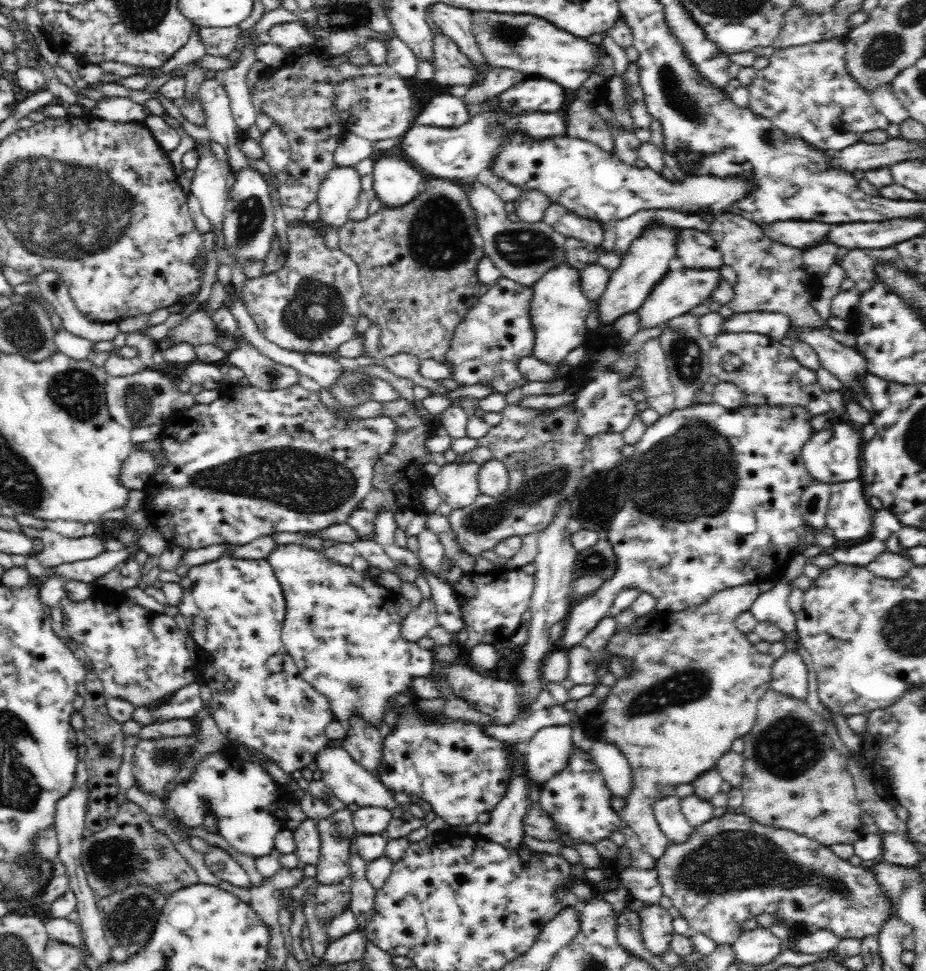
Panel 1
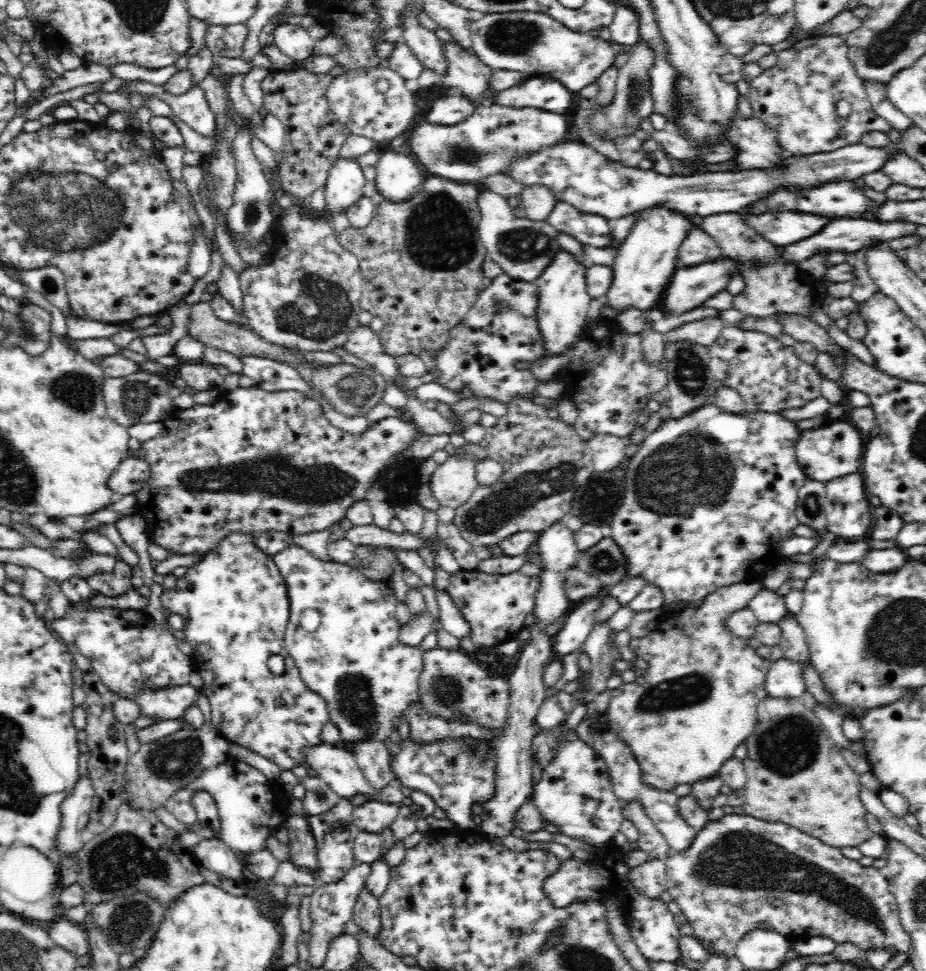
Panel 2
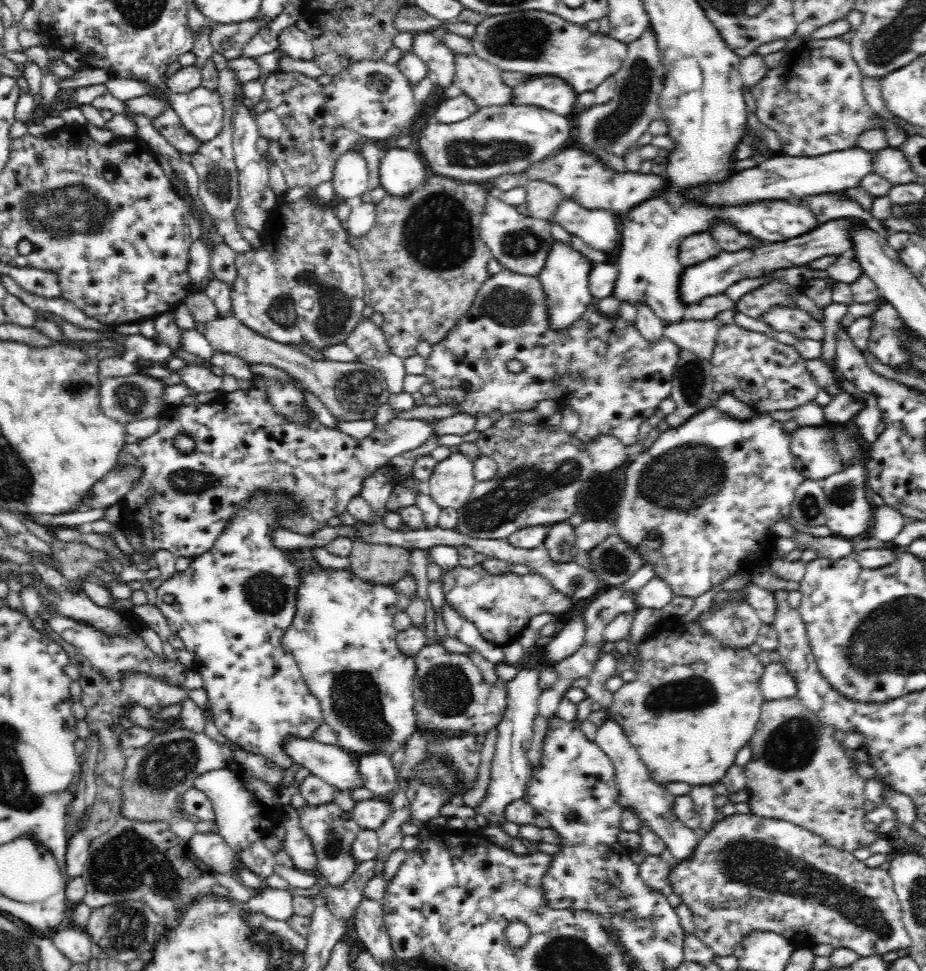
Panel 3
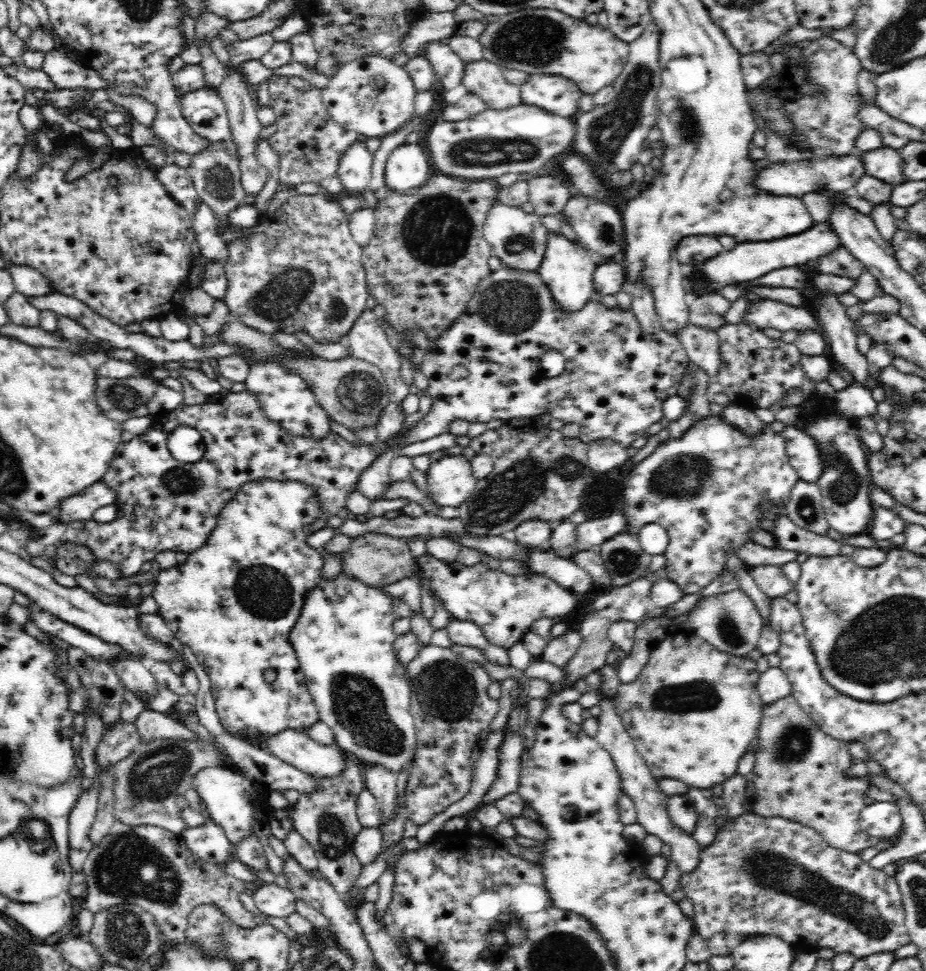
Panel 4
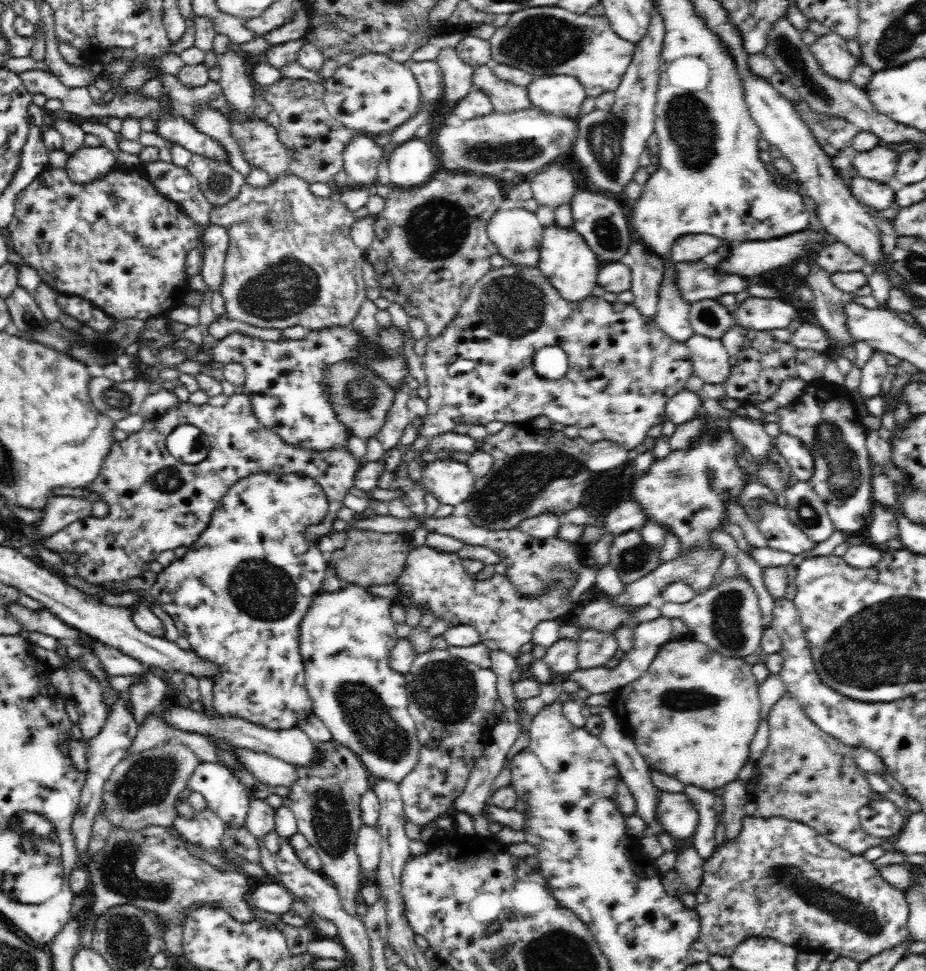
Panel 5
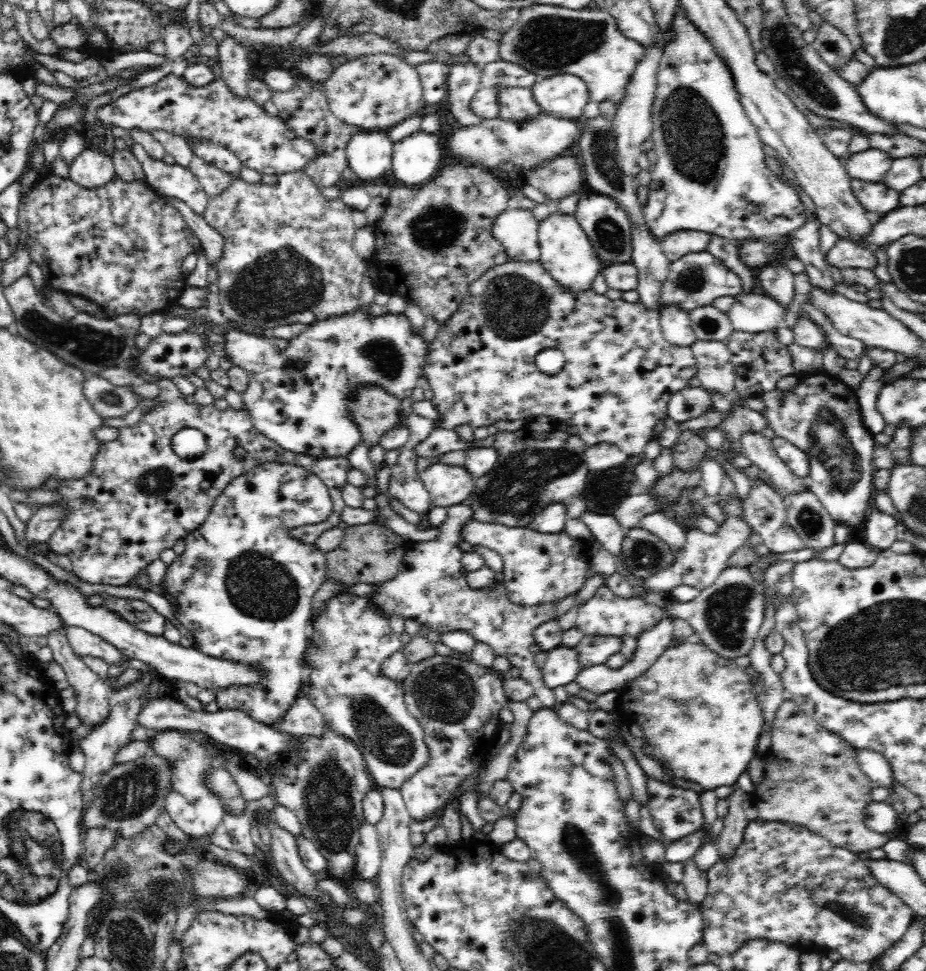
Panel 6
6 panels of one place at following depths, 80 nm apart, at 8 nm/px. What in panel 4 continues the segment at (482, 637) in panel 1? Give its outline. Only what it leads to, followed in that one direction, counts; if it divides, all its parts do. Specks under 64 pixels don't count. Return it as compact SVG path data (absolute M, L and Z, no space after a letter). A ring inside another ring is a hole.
M430 554L423 556L419 564L419 581L423 578L432 580L431 592L441 600L449 618L473 622L482 629L486 641L506 650L524 640L534 620L559 620L576 606L572 591L560 587L544 575L524 573L513 576L501 570L490 570L485 560L466 567L457 561L446 563L443 558Z

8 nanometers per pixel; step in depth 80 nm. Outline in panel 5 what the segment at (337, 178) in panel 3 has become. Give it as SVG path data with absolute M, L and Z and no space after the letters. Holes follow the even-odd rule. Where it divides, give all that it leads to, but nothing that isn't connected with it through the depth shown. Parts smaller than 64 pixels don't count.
M356 134L343 152L343 170L353 188L367 187L378 174L382 162L382 147L376 145L372 136Z

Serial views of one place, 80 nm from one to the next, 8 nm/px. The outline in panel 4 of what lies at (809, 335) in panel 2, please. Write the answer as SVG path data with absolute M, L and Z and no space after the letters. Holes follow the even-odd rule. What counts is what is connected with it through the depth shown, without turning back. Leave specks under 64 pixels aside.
M771 299L750 305L745 312L744 320L756 328L776 328L782 333L788 330L822 331L811 309Z

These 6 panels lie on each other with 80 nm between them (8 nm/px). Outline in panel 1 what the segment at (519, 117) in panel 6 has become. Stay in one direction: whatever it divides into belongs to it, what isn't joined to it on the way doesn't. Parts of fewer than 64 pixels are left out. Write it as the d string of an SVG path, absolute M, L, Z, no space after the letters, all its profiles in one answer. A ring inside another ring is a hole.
M442 32L434 34L432 40L432 60L435 82L446 84L449 88L456 84L476 85L476 69L472 61L464 56L458 45Z

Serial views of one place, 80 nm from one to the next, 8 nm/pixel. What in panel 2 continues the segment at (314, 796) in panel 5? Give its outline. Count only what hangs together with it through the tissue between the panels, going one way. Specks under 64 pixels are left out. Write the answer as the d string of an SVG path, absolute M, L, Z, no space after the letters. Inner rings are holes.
M341 798L334 808L321 815L304 816L310 823L310 828L318 848L318 867L316 871L319 879L324 881L325 884L339 882L356 866L355 857L353 856L353 845L356 836L358 836L361 830L353 823L353 810L354 806L350 801Z

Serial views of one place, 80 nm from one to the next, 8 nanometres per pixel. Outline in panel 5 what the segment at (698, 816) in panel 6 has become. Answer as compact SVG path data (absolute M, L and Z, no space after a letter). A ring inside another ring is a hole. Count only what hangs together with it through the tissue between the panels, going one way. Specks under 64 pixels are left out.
M659 792L658 813L665 828L678 839L687 840L698 824L698 811L684 793Z

